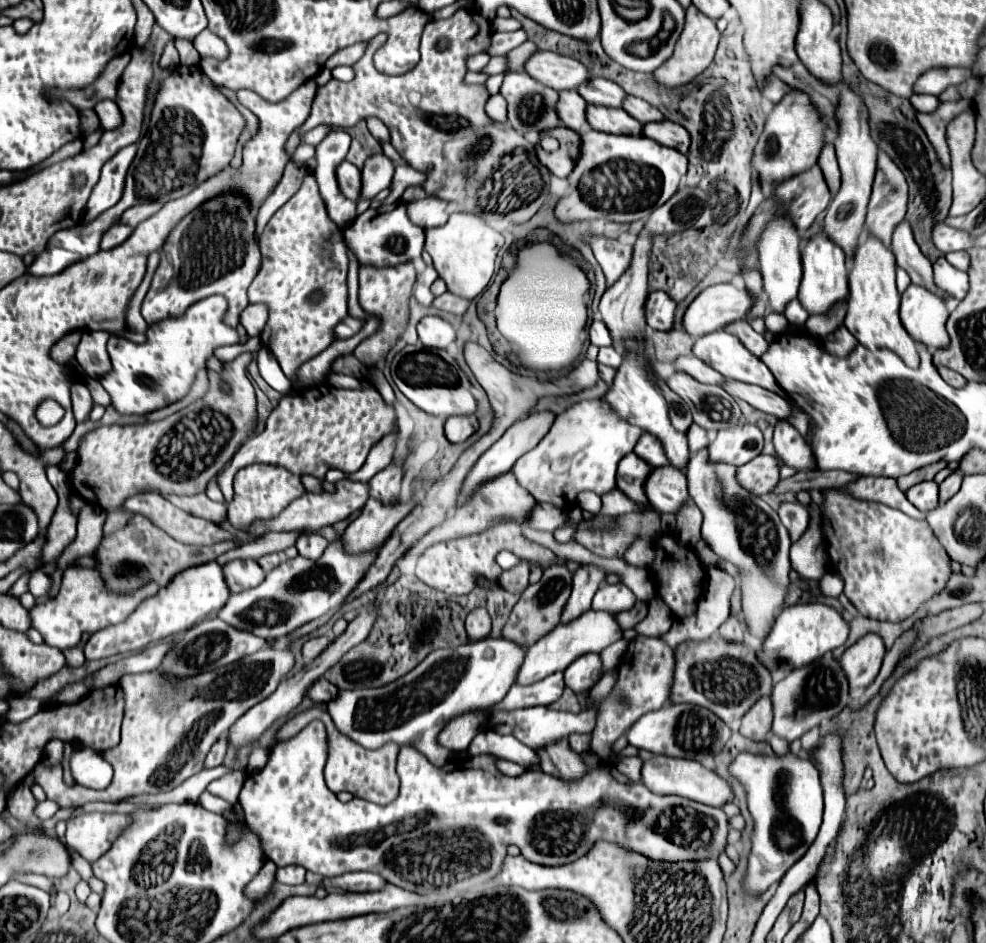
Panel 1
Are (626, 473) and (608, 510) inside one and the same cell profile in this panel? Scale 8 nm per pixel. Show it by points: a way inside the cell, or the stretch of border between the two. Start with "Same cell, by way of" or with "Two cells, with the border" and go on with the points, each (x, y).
Two cells, with the border (616, 487), (637, 502), (642, 509)

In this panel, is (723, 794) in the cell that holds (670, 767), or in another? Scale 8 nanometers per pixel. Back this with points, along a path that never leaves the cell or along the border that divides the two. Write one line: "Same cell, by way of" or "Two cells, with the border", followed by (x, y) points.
Same cell, by way of (697, 778)

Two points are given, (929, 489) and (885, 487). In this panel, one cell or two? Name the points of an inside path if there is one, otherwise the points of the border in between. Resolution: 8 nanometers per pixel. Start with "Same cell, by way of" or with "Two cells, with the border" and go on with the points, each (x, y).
Two cells, with the border (905, 493), (907, 500), (915, 508), (926, 513)

